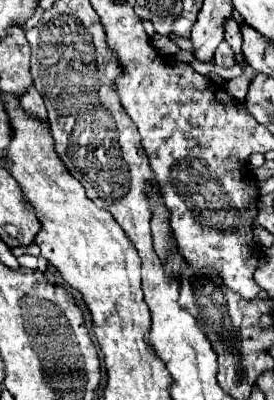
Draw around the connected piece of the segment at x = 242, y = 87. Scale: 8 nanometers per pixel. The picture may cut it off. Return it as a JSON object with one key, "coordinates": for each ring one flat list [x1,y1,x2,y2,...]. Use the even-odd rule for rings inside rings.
{"coordinates":[[247,65,247,69,245,69,239,77,227,81,225,85,226,92,231,98,235,98,235,100,242,102,247,94,251,79,253,79,255,75,257,75,257,73]]}

